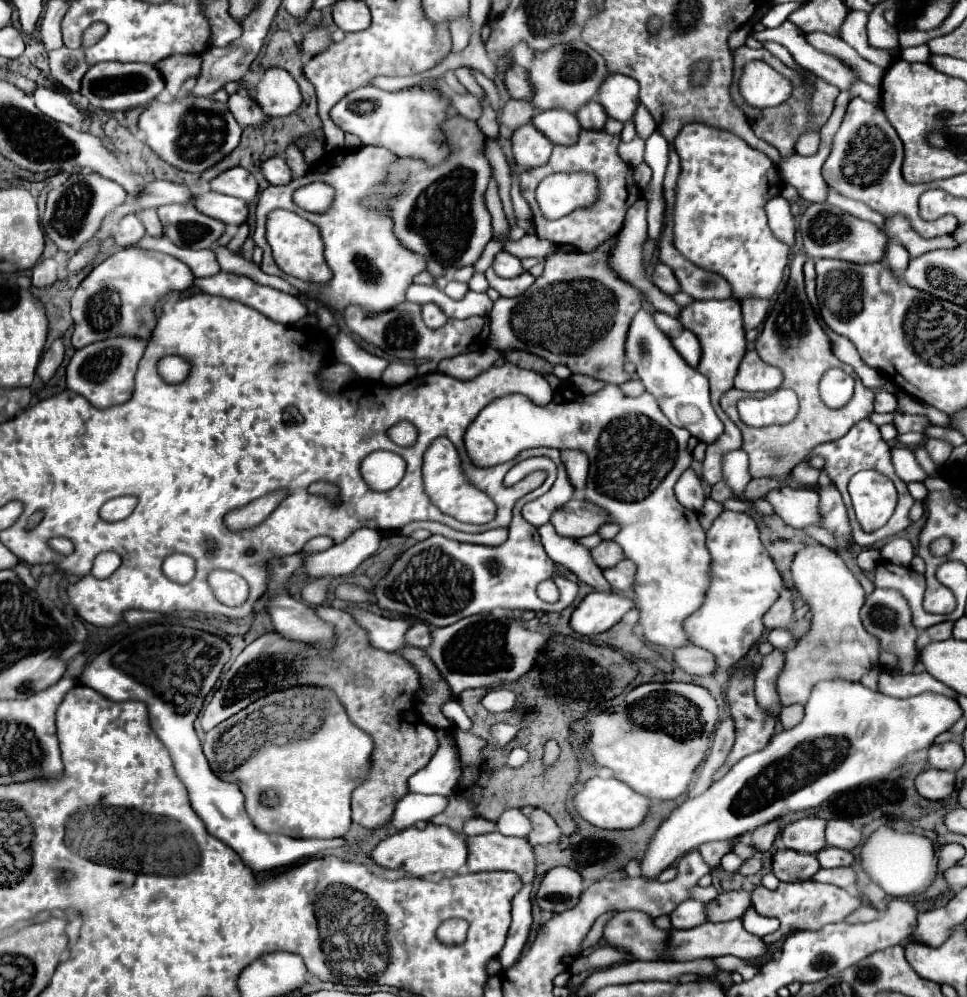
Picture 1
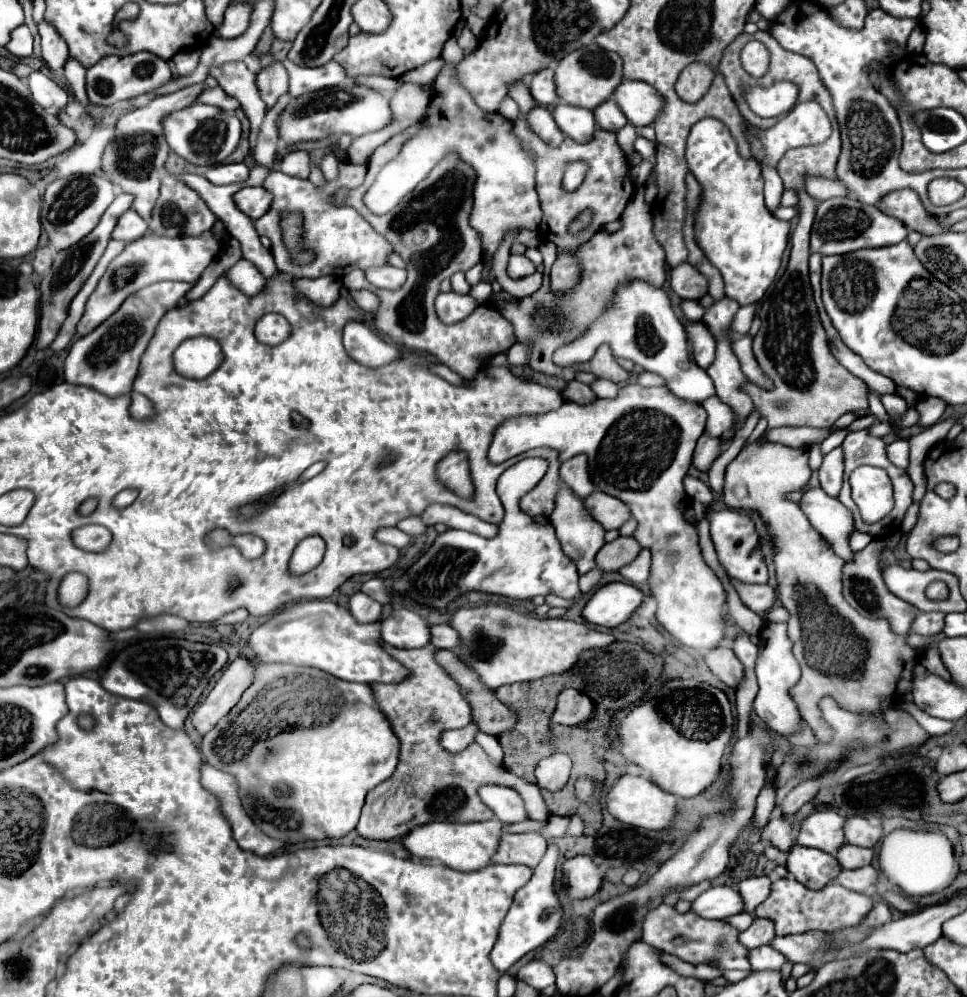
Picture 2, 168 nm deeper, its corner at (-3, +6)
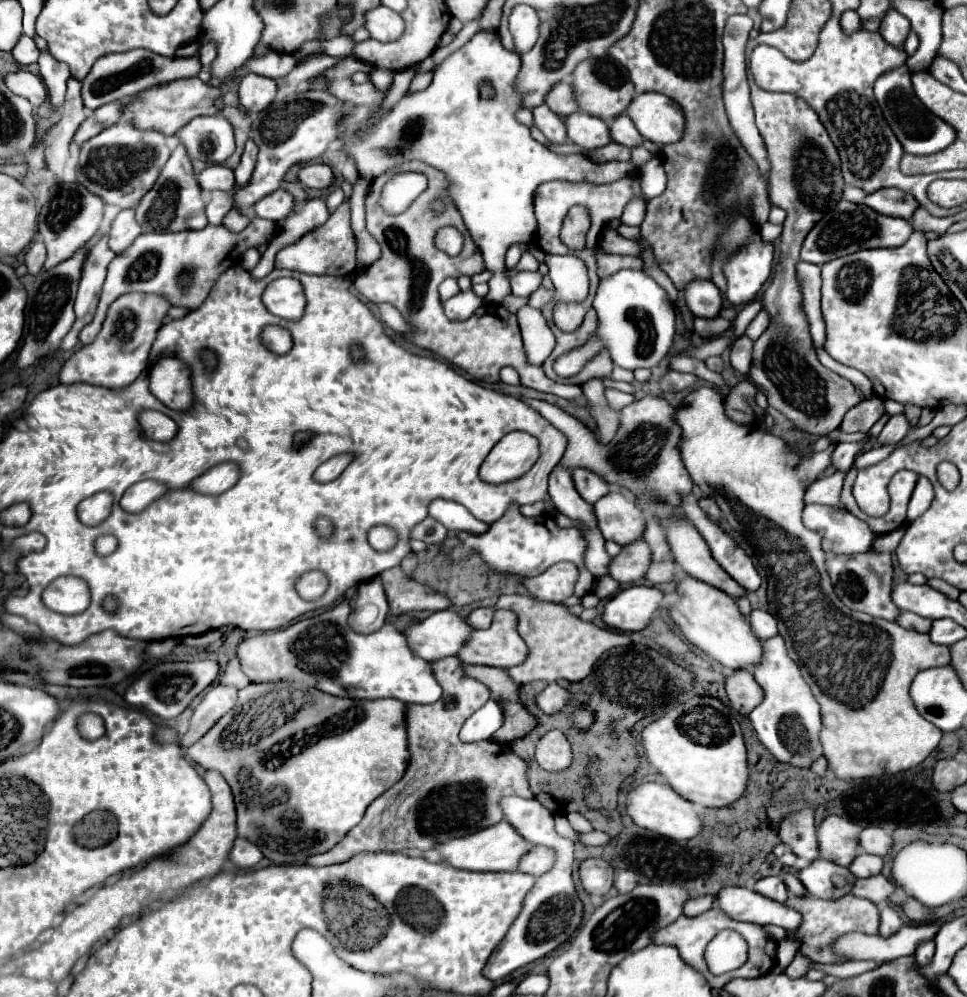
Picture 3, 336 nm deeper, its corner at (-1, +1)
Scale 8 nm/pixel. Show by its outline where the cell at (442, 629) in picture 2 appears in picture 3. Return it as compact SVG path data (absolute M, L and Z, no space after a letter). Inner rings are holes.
M496 613L492 627L474 631L458 657L468 665L492 665L500 669L520 665L528 657L528 647L518 635L516 627L510 627L516 623L518 617Z

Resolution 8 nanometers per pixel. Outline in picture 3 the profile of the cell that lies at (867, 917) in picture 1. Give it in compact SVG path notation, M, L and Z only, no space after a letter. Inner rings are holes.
M888 905L888 907L882 909L882 913L880 913L880 935L882 937L894 935L902 925L904 923L902 923L902 919L900 919L900 915L898 915L898 911L894 907Z

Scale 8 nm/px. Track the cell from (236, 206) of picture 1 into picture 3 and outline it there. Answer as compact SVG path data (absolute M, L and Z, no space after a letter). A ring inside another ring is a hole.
M274 191L272 195L260 199L254 207L256 215L262 217L262 219L270 219L270 221L282 221L286 219L288 215L294 213L294 207L296 207L296 199L288 193L288 191Z

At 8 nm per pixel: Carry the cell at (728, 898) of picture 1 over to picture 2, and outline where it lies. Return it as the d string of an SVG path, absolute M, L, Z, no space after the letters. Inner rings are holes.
M754 876L754 878L746 878L738 884L738 894L742 894L742 900L746 906L744 912L752 914L754 908L768 898L770 882L772 880L768 876Z

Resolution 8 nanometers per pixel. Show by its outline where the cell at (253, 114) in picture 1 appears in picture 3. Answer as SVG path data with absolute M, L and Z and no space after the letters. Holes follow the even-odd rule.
M188 77L146 89L124 107L124 119L134 123L134 127L140 127L142 131L160 131L162 135L170 137L180 131L180 127L190 123L192 117L216 115L220 107L224 107L224 103L218 87L206 85L198 77Z

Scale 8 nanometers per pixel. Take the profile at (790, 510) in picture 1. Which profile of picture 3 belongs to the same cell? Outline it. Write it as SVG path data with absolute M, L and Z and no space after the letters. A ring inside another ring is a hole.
M810 503L802 511L802 523L824 535L824 551L832 555L866 553L876 541L876 533L848 511Z

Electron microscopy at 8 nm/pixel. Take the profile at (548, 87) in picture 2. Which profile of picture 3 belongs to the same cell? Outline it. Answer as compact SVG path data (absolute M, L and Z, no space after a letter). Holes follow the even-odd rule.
M558 83L546 97L546 105L556 111L560 117L568 117L578 111L578 103L572 95L572 85L570 83Z

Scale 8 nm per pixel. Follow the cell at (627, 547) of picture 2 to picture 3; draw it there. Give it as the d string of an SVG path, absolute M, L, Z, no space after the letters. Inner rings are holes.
M636 541L626 545L618 557L614 557L610 565L610 575L622 585L632 585L644 581L648 571L648 563L652 563L652 553L646 541Z

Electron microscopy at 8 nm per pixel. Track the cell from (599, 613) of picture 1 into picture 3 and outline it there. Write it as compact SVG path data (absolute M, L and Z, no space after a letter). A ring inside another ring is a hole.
M632 585L604 603L604 623L618 631L642 631L660 609L664 593L658 587Z

